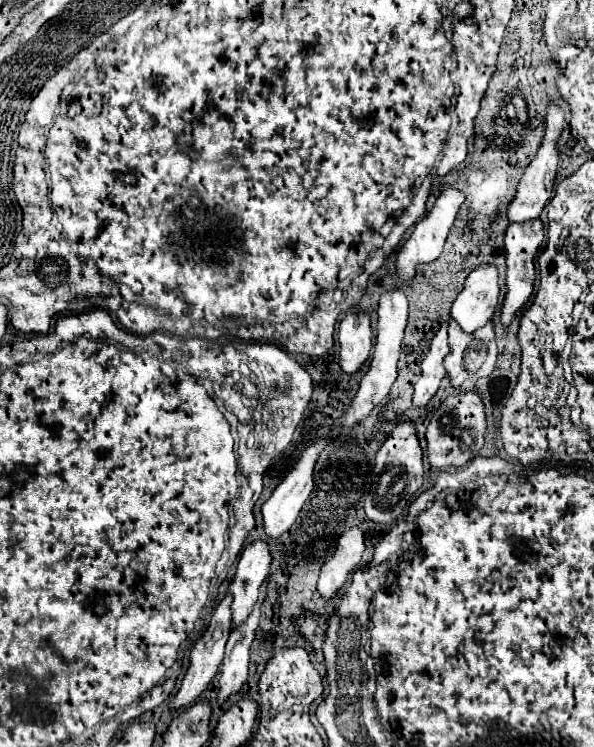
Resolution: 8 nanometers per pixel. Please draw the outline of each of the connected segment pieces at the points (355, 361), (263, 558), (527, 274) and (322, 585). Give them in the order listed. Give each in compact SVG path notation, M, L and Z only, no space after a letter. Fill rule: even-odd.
M349 312L341 324L339 324L339 364L345 374L353 374L361 368L361 364L367 360L369 350L371 350L371 318L367 312Z
M255 540L253 544L243 548L237 562L237 574L229 586L233 594L233 622L237 626L243 624L251 614L253 604L259 596L259 586L269 576L269 564L271 552L267 542Z
M529 220L527 224L509 224L505 232L505 256L507 256L507 294L503 300L503 312L501 320L505 326L513 320L515 312L527 302L527 298L533 294L533 280L535 280L535 256L545 238L545 228L541 220Z
M359 526L345 530L337 538L335 554L329 562L323 564L323 578L319 578L317 590L323 598L333 598L339 594L339 588L347 582L349 574L361 562L361 554L365 550L365 532Z

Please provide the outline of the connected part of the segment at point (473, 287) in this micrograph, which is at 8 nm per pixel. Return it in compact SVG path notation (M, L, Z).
M493 264L477 266L463 284L461 294L453 302L451 318L455 318L465 332L475 332L491 320L499 302L499 272Z

